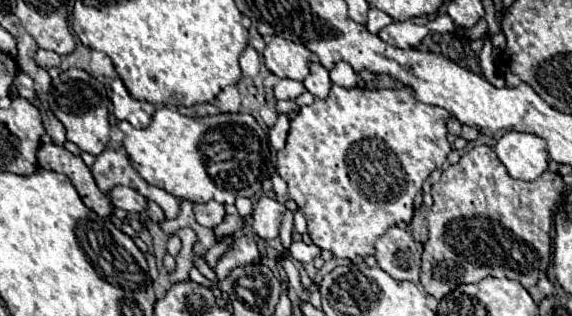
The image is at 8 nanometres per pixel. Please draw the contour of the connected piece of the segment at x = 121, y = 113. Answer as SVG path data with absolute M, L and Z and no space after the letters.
M119 77L113 79L111 91L113 91L111 93L113 113L115 113L117 119L125 119L133 127L147 127L151 123L151 117L153 117L153 111L155 111L153 103L133 99Z

